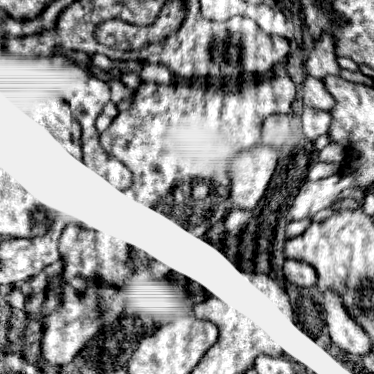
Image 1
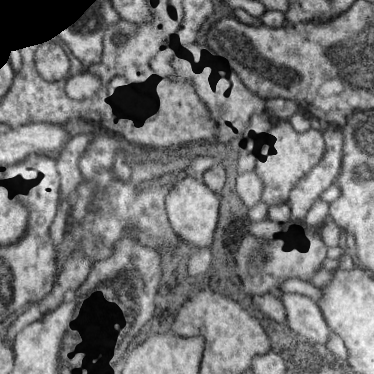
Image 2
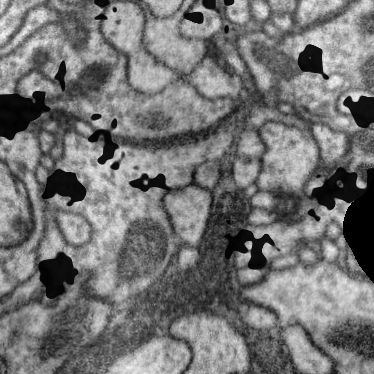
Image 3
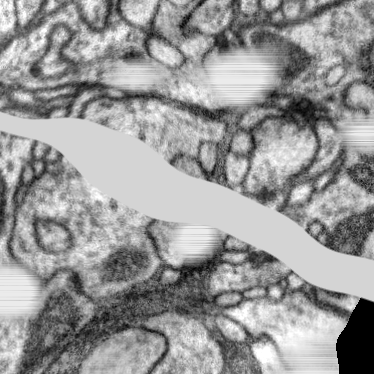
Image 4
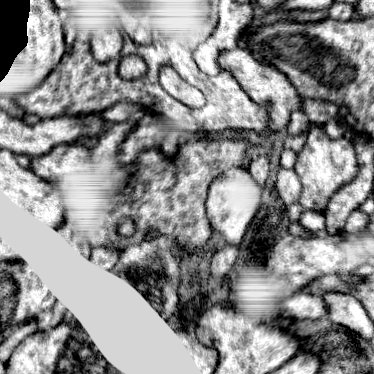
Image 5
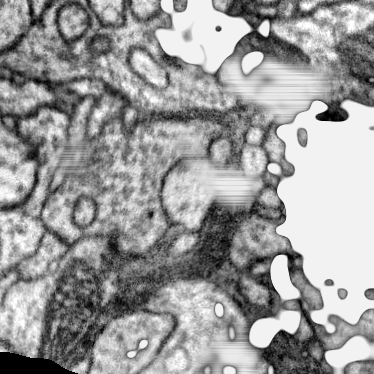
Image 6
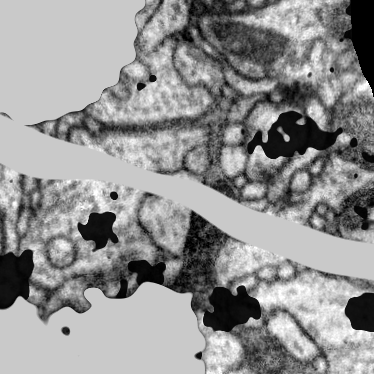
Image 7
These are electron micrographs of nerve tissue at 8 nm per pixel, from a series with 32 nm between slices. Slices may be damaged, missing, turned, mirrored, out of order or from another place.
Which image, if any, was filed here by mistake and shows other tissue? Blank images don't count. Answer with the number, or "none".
none

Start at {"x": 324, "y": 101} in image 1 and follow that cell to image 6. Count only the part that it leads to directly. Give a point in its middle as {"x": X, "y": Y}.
{"x": 255, "y": 135}

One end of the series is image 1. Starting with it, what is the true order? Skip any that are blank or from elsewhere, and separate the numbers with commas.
1, 3, 4, 7, 6, 5, 2

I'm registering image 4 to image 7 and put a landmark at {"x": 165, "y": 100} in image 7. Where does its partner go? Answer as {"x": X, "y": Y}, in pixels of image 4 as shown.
{"x": 192, "y": 87}

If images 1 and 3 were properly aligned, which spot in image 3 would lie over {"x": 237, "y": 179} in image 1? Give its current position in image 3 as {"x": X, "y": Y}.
{"x": 179, "y": 215}

